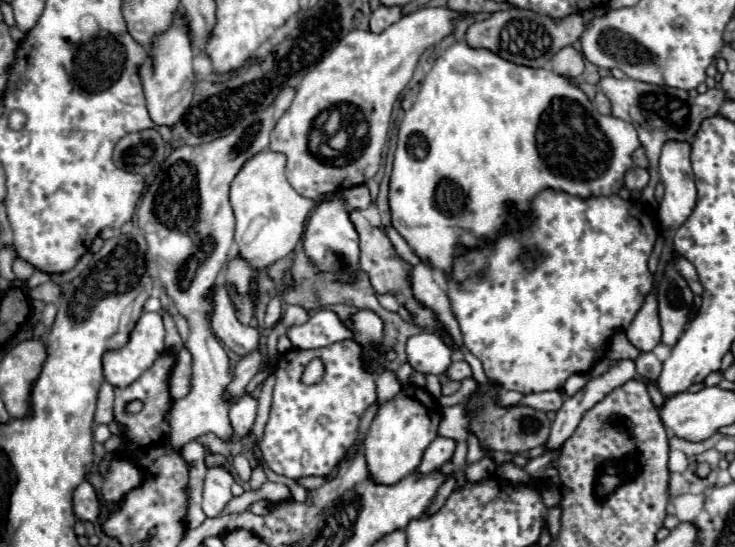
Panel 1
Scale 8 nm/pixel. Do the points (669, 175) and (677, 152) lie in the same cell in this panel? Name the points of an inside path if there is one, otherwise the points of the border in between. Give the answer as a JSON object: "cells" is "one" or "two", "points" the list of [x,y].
{"cells":"one","points":[[668,175],[663,167]]}

